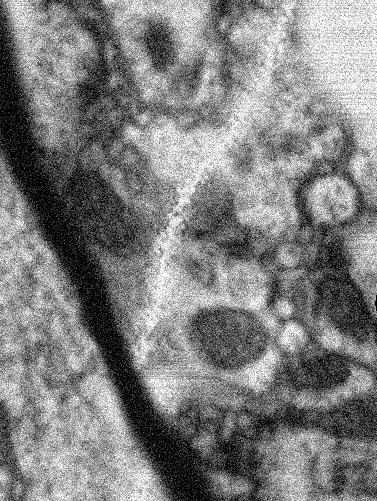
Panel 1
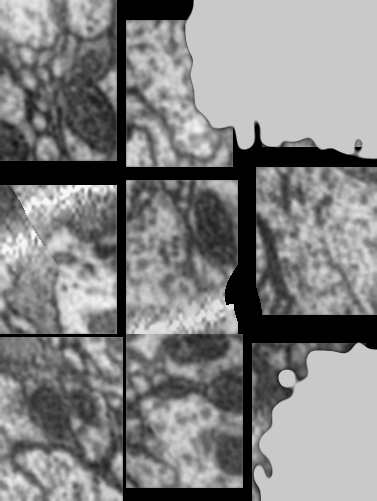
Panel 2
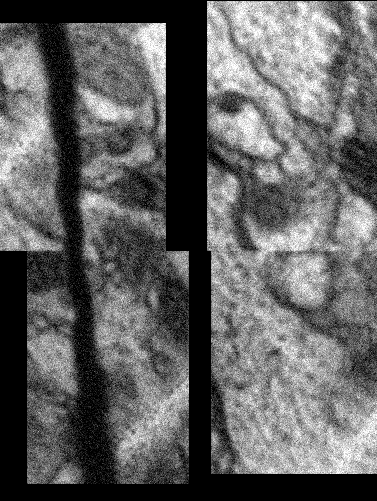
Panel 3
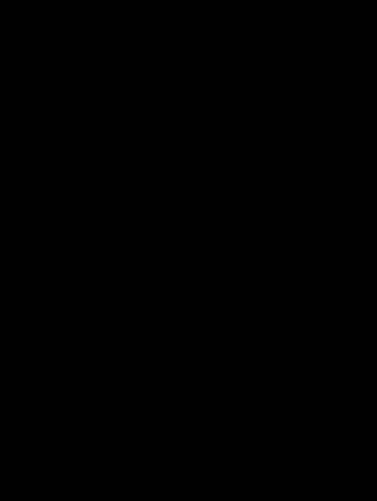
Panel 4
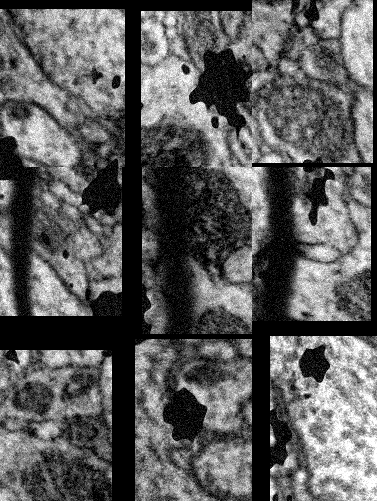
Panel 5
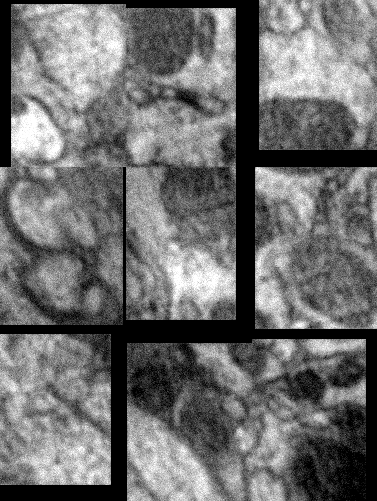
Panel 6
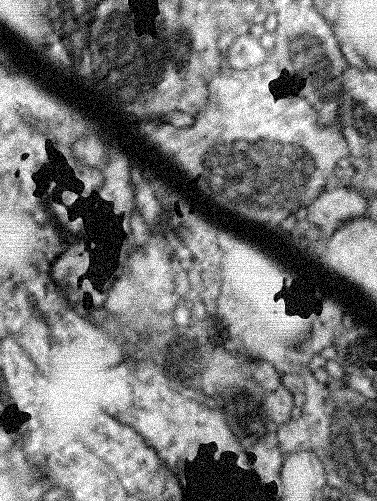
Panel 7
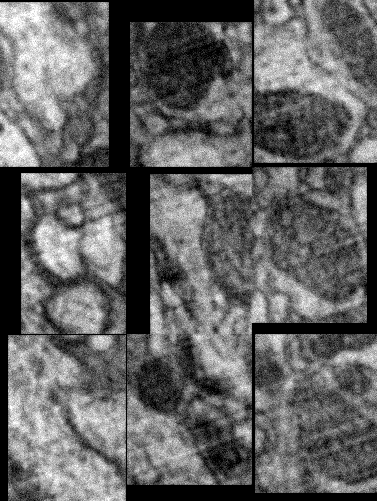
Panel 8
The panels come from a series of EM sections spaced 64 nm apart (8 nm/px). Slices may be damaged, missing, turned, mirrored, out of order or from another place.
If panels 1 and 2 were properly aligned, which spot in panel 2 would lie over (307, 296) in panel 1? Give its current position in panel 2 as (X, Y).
(61, 111)

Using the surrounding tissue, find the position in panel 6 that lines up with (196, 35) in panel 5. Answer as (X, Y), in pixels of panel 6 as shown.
(334, 8)

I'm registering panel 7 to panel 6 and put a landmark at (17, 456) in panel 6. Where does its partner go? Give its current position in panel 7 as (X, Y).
(54, 466)

